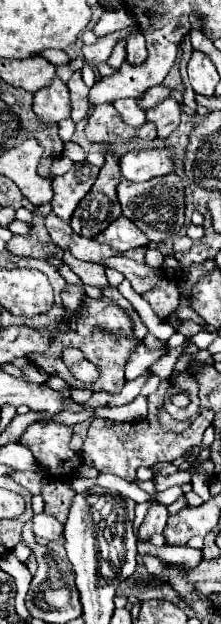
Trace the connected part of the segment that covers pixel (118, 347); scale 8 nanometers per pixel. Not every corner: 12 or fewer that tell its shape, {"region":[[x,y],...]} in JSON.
{"region":[[86,297],[68,333],[28,359],[72,383],[66,347],[98,365],[94,389],[124,387],[124,365],[138,345],[116,303]]}

